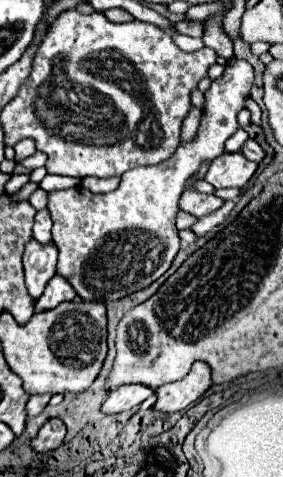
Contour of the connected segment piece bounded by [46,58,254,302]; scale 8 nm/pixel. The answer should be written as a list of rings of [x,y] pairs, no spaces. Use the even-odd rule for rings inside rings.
[[[240,58],[226,64],[220,80],[214,80],[206,96],[200,130],[190,144],[180,144],[178,152],[158,166],[138,166],[122,174],[120,186],[108,194],[94,194],[82,186],[48,194],[48,212],[54,222],[52,242],[58,248],[56,274],[66,278],[82,300],[108,302],[144,290],[156,282],[172,264],[180,248],[174,218],[180,194],[188,178],[204,160],[214,160],[224,152],[224,142],[238,130],[236,114],[250,94],[254,68]]]

